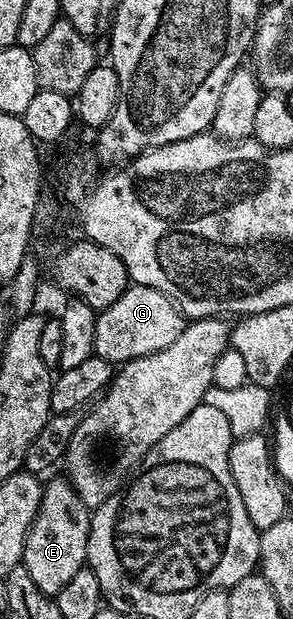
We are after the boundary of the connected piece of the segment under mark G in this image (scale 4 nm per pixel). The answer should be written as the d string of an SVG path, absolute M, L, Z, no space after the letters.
M131 283L110 308L97 313L94 355L104 358L112 365L121 366L130 360L144 358L172 346L188 323L182 311L160 290L152 290L143 284Z

